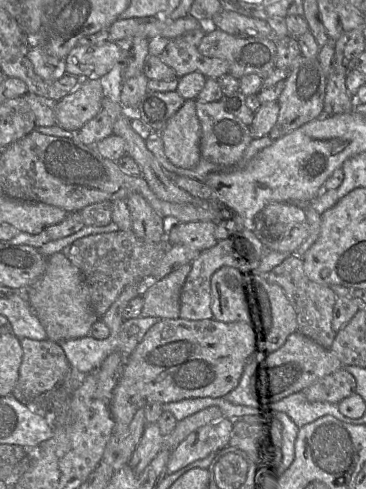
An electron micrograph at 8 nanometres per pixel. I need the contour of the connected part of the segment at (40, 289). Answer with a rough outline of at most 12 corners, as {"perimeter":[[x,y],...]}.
{"perimeter":[[47,258],[27,300],[47,339],[88,336],[99,320],[81,271]]}

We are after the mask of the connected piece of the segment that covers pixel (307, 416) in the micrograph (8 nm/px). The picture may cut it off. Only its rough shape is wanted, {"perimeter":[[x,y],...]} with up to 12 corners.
{"perimeter":[[294,393],[266,408],[287,414],[301,428],[324,415],[345,423],[338,404],[310,402]]}

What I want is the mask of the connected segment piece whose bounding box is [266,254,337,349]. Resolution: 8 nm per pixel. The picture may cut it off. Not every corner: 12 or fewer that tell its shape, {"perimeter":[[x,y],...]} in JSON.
{"perimeter":[[289,255],[270,271],[297,314],[297,331],[330,349],[337,298],[311,281],[303,258]]}

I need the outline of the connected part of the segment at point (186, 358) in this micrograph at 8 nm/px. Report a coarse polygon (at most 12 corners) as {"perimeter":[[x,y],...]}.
{"perimeter":[[160,319],[125,360],[114,433],[148,402],[224,398],[245,323]]}

